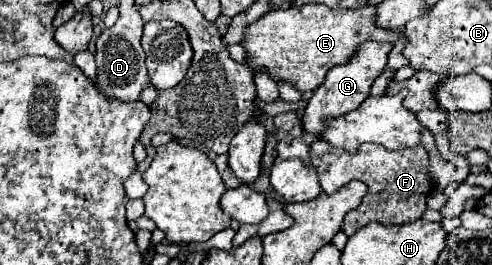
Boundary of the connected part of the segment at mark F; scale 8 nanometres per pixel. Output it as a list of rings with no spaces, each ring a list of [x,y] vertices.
[[[324,142],[318,148],[312,148],[314,168],[320,178],[320,186],[326,194],[336,192],[350,180],[360,180],[368,184],[368,194],[364,196],[360,206],[350,211],[344,219],[342,231],[348,237],[358,232],[368,222],[380,224],[406,224],[416,222],[426,212],[426,196],[432,190],[432,176],[428,172],[428,152],[424,146],[402,148],[396,152],[386,150],[384,146],[370,144],[368,150],[360,148],[356,154],[348,154],[346,150],[334,148]]]

